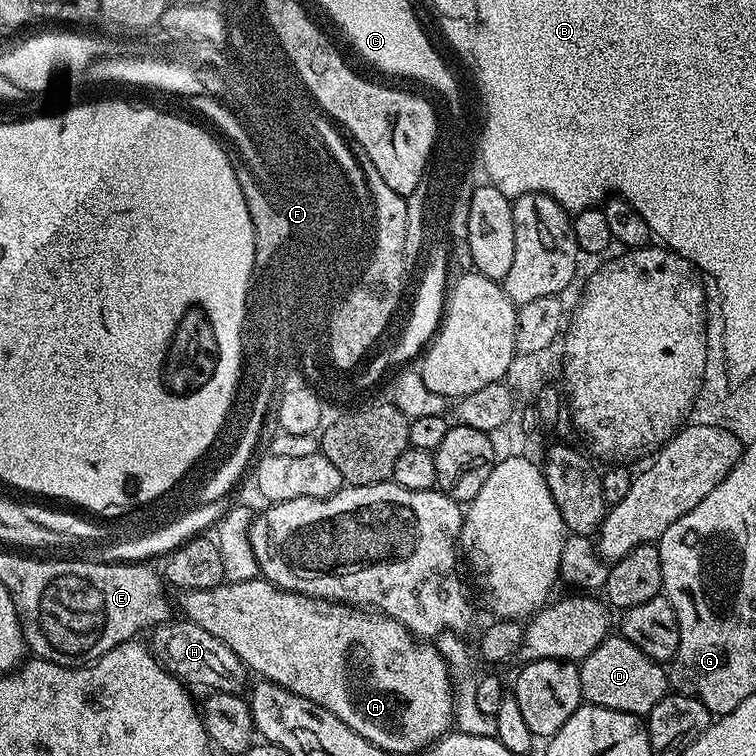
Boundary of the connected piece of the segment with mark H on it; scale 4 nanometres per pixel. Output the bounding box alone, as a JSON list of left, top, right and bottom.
[150,618,249,694]

